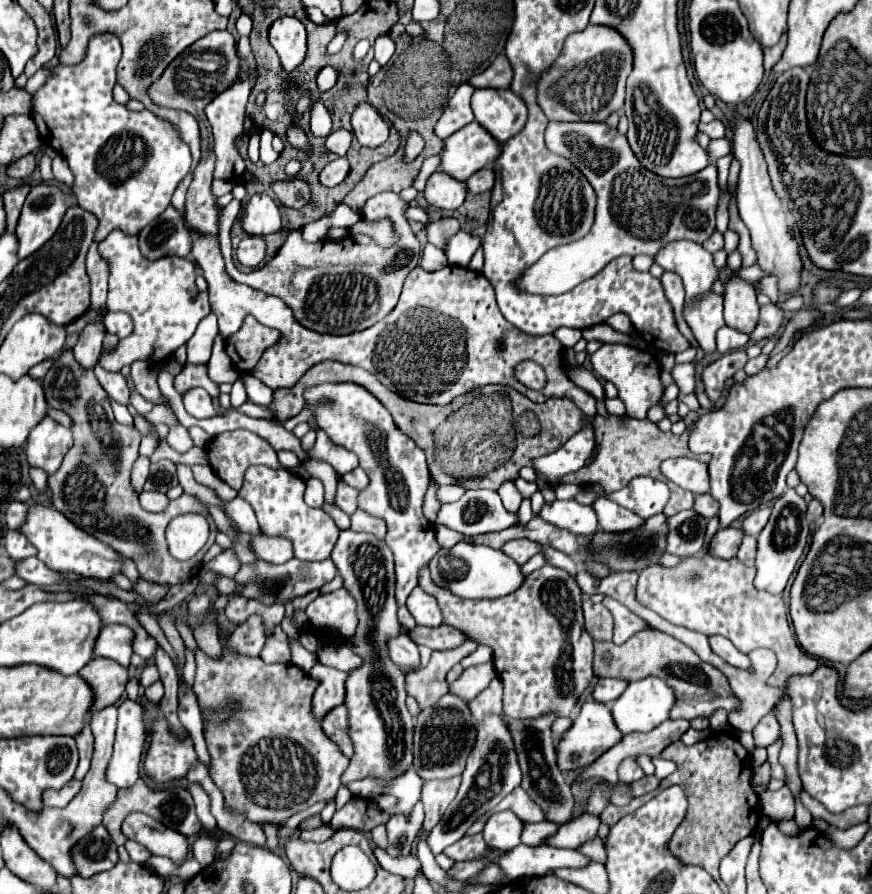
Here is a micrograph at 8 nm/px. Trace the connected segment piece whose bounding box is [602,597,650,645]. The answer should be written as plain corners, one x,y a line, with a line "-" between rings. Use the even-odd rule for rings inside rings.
604,597
602,603
612,611
612,617
614,617
614,643
616,645
626,643
634,633
650,627
644,619
640,619
638,615
634,615
630,609
622,607
616,599

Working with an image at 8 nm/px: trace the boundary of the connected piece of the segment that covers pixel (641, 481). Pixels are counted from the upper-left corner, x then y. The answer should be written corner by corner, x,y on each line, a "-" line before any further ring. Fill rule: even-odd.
636,477
624,489
606,495
610,501
634,511
642,519
656,515
668,501
668,487
652,477

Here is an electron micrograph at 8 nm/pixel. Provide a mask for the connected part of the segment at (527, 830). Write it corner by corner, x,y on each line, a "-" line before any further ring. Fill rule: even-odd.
542,821
542,823
524,823
522,829
522,843
524,845
544,845
544,841
556,831
558,827
554,827
554,823
550,821

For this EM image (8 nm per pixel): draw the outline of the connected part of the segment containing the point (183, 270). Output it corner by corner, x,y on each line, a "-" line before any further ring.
114,229
100,245
98,245
100,257
106,259
110,279
108,279
108,311
124,311
130,313
134,319
134,333
128,339
118,341
118,345
112,351
104,351
100,355
100,365
106,371
120,371
124,365
130,365
134,359
150,359
152,363
166,361
180,345
184,345
196,331
200,319
204,319
210,313
208,295
196,291
196,267
190,259
184,257
162,257
156,261
148,261
138,247
138,235
126,235
120,229

